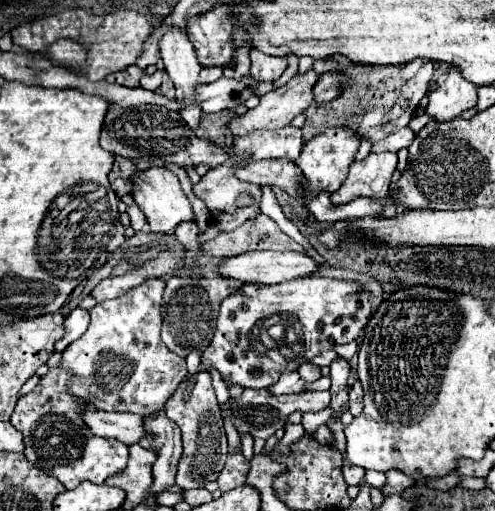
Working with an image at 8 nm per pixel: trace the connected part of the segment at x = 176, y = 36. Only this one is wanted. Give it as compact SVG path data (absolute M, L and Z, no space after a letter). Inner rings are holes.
M170 27L158 41L158 49L162 51L160 57L164 63L164 69L176 85L176 99L182 101L184 105L180 115L192 129L196 129L202 117L202 111L198 111L198 105L194 105L194 89L202 67L194 59L192 41L188 39L184 29Z

